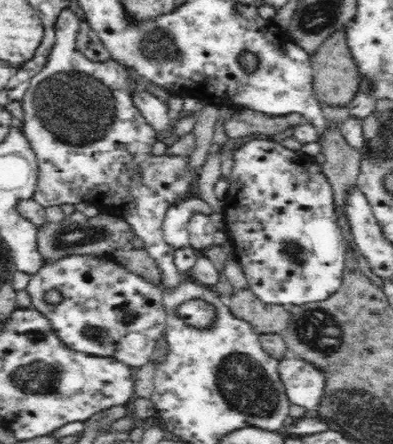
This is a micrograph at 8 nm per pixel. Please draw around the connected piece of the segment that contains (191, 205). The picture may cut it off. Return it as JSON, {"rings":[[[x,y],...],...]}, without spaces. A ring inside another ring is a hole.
{"rings":[[[193,194],[186,201],[179,201],[172,205],[165,214],[162,224],[164,241],[173,249],[189,248],[191,241],[189,238],[188,224],[193,213],[211,214],[211,207]]]}

